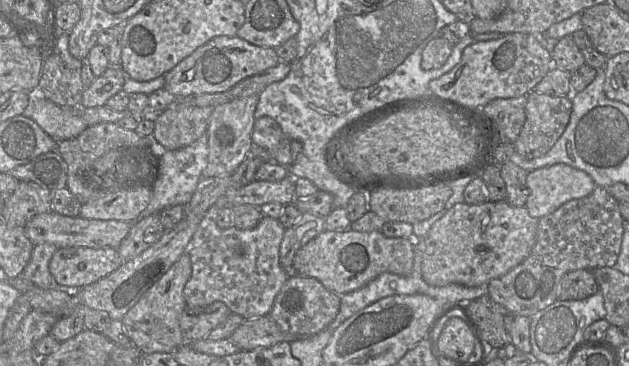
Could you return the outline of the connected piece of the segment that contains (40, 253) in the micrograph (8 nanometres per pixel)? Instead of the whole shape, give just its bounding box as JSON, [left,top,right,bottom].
[20,243,58,288]

